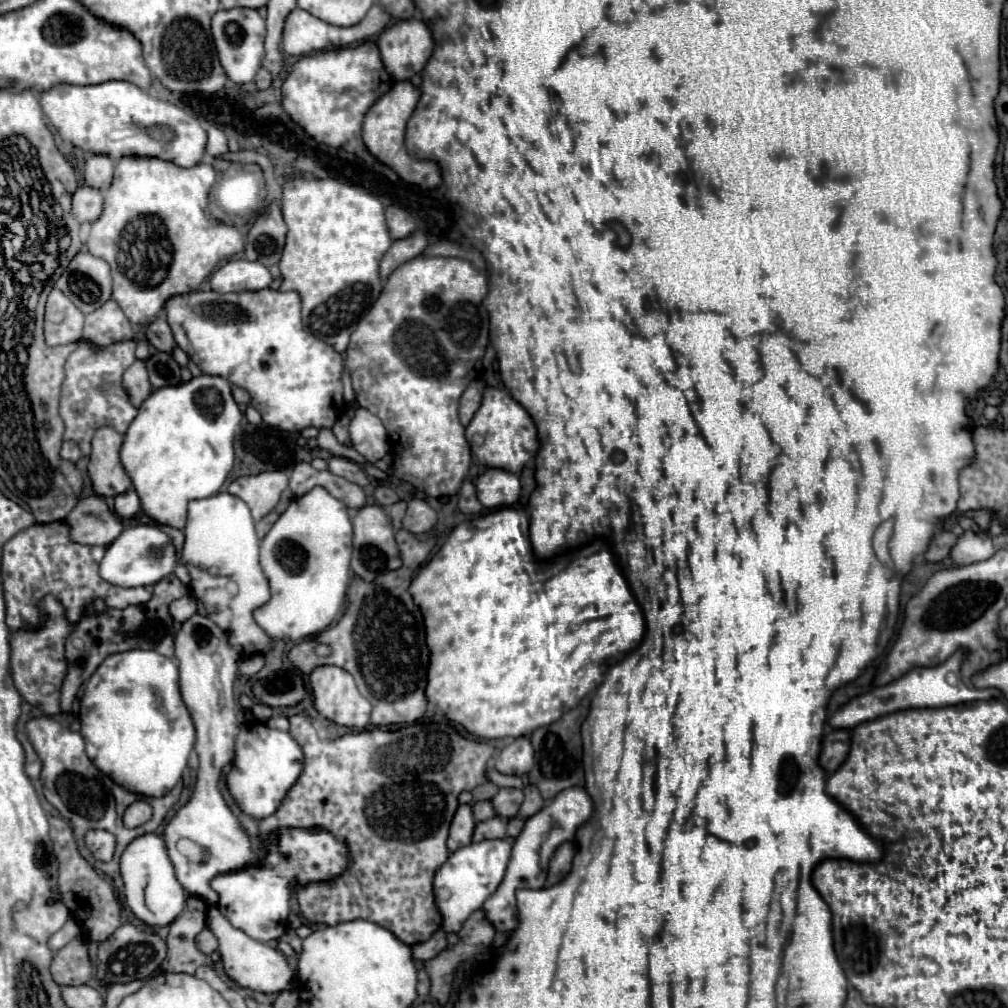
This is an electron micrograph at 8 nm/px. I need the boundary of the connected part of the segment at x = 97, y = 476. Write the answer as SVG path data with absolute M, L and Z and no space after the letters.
M99 427L93 437L93 451L89 459L89 477L93 489L101 497L117 497L131 487L131 479L119 459L123 435L113 427Z

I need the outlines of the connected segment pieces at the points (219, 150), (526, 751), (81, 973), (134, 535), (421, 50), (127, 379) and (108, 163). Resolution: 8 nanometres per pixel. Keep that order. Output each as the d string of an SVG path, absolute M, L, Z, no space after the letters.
M215 127L209 129L207 131L207 147L205 147L205 153L207 155L213 155L213 157L227 153L227 135L223 131L215 129Z
M527 737L509 743L495 759L495 769L503 775L525 775L533 767L533 747Z
M83 935L75 937L71 943L55 953L51 975L53 981L61 987L83 985L91 979L91 961L87 953L87 939Z
M131 525L119 539L115 539L101 561L101 577L107 583L121 587L139 587L159 583L163 577L171 575L177 565L177 555L171 537L155 525Z
M419 19L397 21L377 37L381 61L395 81L417 75L433 51L433 39L427 25Z
M137 359L125 373L123 373L123 387L129 393L129 399L135 407L139 407L147 395L151 393L151 383L147 377L147 367L145 361Z
M89 155L83 163L83 181L95 189L107 189L113 179L115 163L105 155Z

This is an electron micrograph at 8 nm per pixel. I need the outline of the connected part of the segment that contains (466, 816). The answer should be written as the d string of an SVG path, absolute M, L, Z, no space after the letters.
M461 805L453 817L451 823L451 831L449 831L449 839L447 839L447 847L449 851L457 851L459 847L465 847L471 843L473 839L473 831L475 831L475 817L473 817L473 809L471 805Z

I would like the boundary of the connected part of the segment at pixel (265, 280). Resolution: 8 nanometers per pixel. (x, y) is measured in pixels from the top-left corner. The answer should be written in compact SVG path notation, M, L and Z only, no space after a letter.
M235 259L225 263L211 275L211 289L215 293L239 293L239 291L259 291L271 285L271 273L263 263Z

